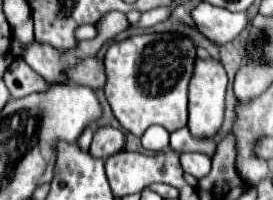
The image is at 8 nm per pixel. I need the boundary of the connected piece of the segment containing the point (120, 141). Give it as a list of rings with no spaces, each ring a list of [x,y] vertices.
[[[103,126],[103,128],[97,128],[97,132],[93,136],[93,142],[91,142],[89,154],[93,158],[105,160],[113,154],[119,154],[123,148],[125,148],[125,134],[117,128]]]

